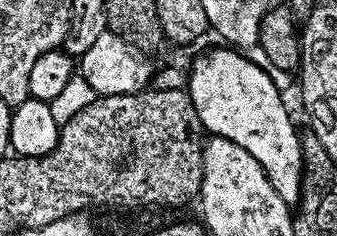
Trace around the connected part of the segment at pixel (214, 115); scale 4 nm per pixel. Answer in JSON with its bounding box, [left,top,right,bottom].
[187,48,303,203]

